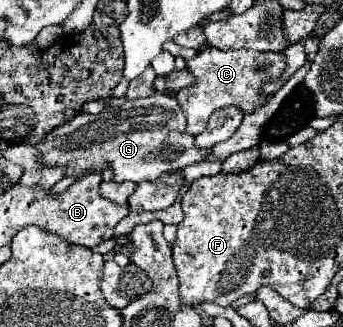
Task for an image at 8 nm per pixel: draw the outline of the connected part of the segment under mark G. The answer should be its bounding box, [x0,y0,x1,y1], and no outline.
[36,93,212,183]

